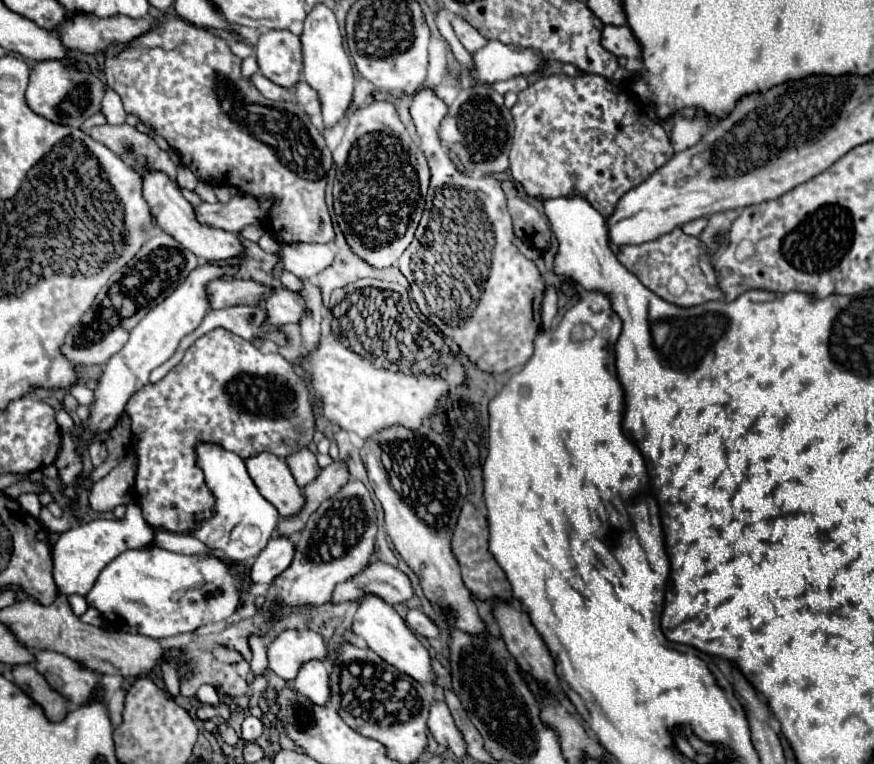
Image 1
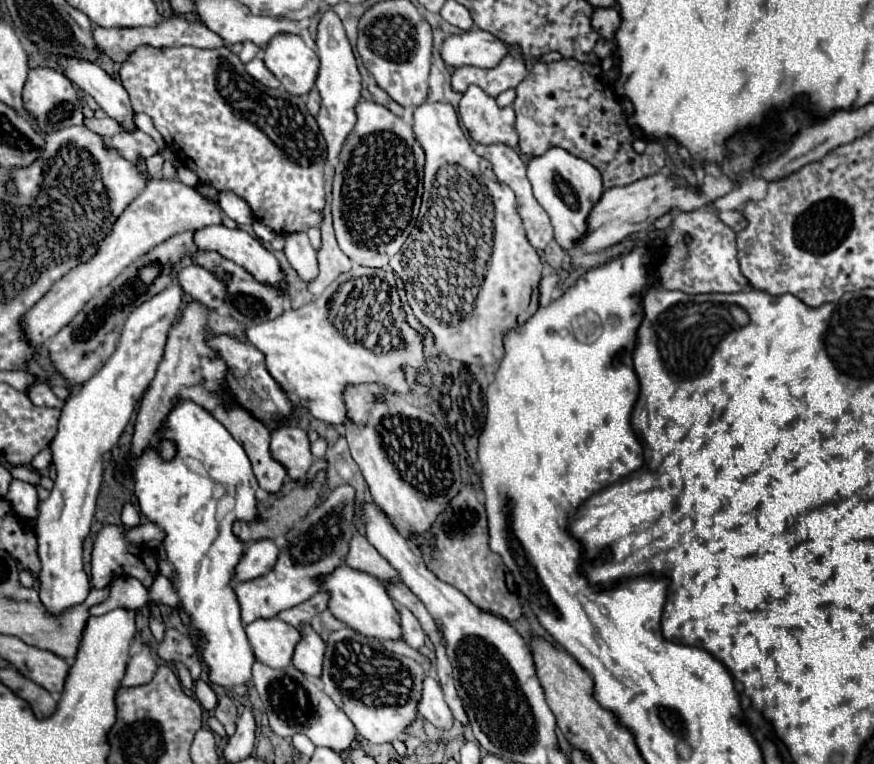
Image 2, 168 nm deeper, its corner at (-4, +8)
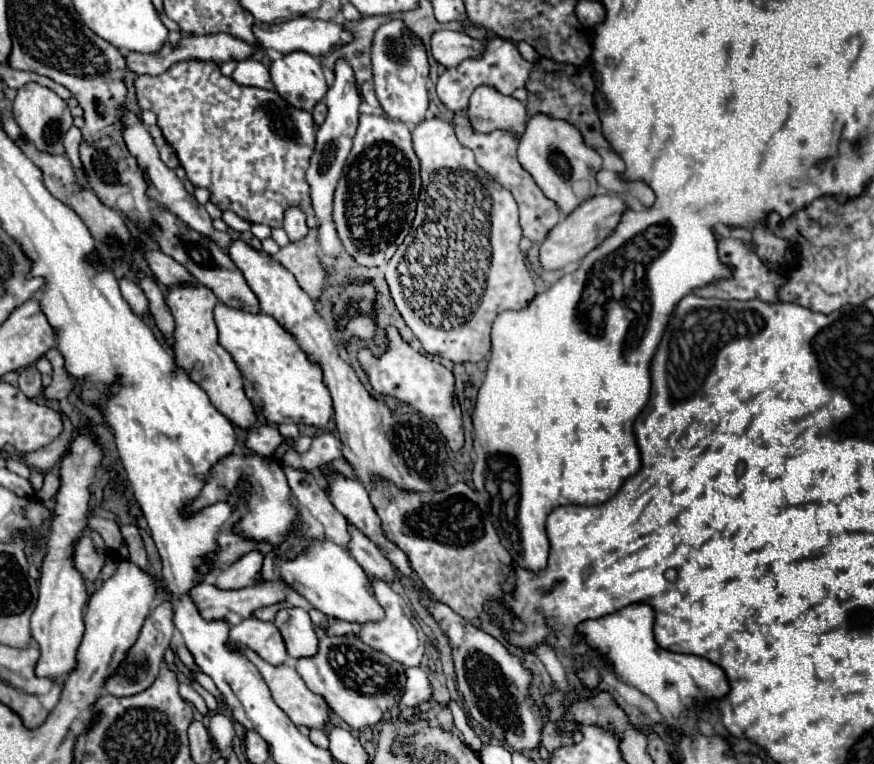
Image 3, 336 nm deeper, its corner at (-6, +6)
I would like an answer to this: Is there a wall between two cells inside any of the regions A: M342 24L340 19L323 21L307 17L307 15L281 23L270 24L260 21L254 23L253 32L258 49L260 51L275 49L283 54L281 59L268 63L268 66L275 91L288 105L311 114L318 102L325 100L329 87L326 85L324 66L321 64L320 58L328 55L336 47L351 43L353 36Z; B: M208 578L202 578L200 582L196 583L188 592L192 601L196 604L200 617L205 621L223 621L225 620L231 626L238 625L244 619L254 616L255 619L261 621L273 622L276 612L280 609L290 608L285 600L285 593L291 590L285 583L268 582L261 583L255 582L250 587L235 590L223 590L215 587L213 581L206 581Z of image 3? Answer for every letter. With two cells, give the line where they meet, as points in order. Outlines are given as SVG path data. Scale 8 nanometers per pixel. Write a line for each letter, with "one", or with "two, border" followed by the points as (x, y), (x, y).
A: two, border (283, 55), (294, 50), (303, 50), (319, 58)
B: two, border (283, 601), (280, 600), (257, 608), (252, 615)

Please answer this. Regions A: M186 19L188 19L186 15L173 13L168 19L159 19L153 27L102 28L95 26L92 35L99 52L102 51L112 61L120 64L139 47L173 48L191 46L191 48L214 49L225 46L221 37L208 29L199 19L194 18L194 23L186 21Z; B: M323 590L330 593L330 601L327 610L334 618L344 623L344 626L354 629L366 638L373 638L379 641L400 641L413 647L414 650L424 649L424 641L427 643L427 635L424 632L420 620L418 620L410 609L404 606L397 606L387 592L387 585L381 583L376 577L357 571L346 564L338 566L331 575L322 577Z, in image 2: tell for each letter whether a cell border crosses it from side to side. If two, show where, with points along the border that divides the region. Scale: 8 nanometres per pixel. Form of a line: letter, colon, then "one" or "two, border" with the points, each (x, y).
A: one
B: two, border (398, 607), (396, 610), (400, 618), (403, 638)

